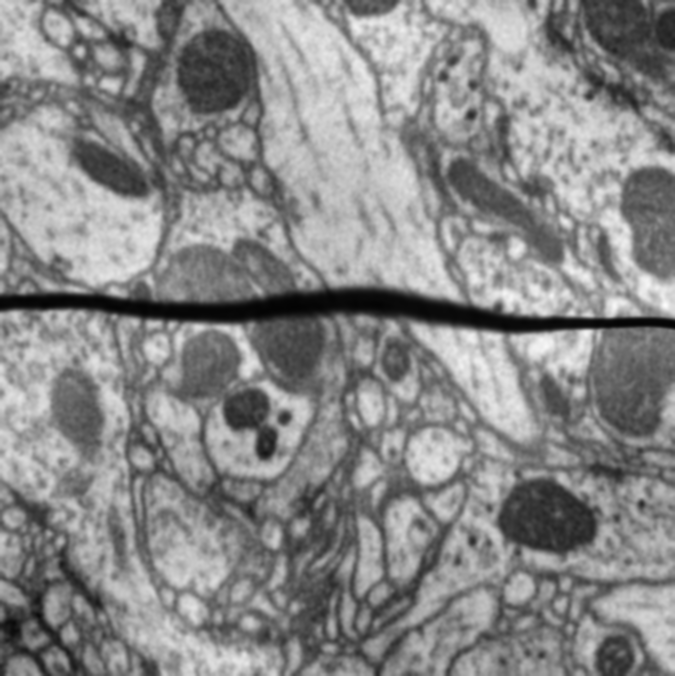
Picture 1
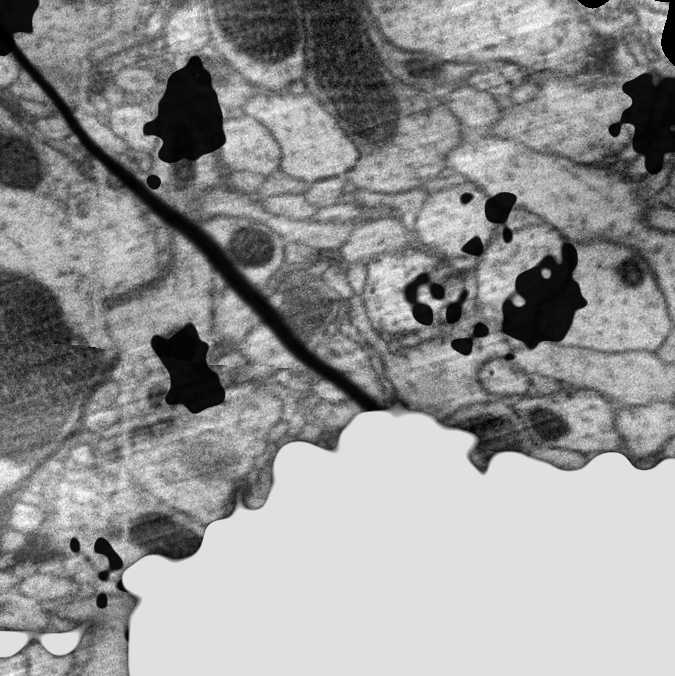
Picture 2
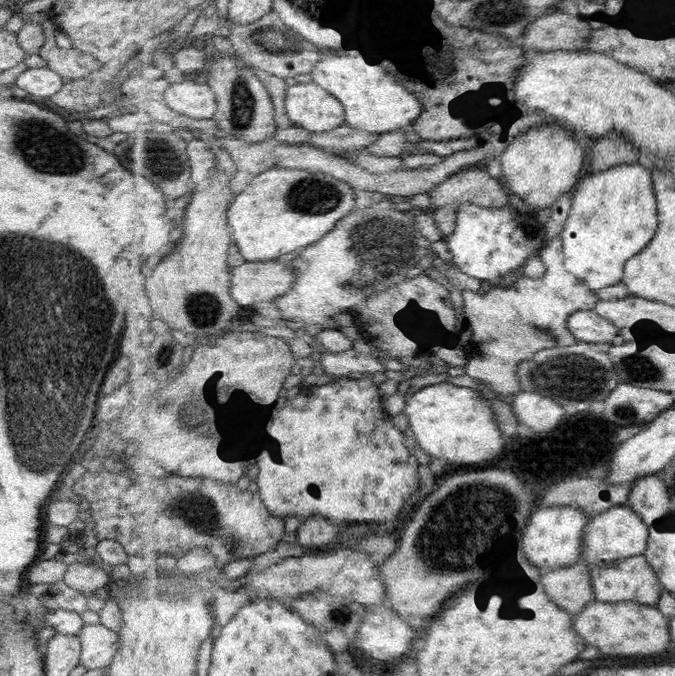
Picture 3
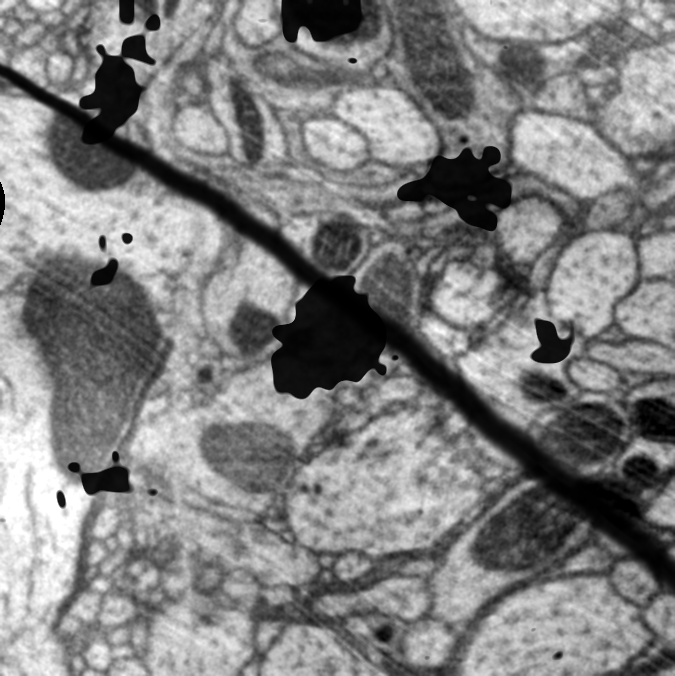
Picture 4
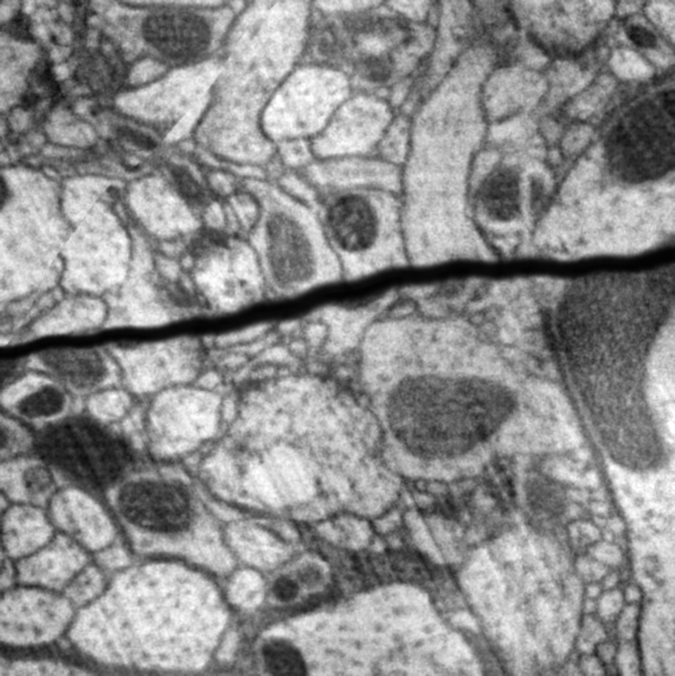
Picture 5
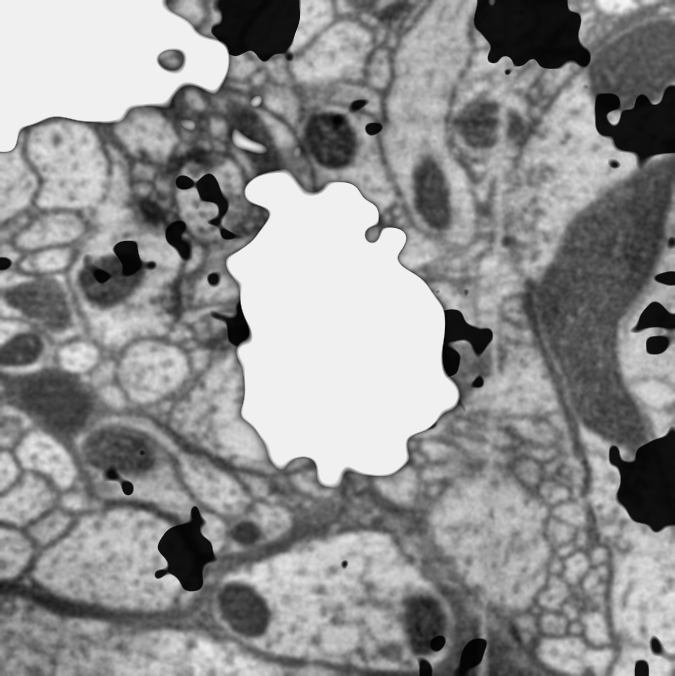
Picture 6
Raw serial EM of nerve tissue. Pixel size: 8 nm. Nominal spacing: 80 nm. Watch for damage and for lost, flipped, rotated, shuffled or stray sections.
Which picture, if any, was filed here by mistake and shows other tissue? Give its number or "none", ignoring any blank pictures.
1

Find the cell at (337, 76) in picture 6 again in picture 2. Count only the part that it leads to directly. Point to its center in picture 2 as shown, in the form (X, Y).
(244, 144)

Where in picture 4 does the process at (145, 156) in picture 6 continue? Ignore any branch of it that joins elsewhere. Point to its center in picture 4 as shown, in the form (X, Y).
(525, 229)

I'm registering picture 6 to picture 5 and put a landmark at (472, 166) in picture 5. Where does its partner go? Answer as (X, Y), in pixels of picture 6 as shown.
(451, 94)

